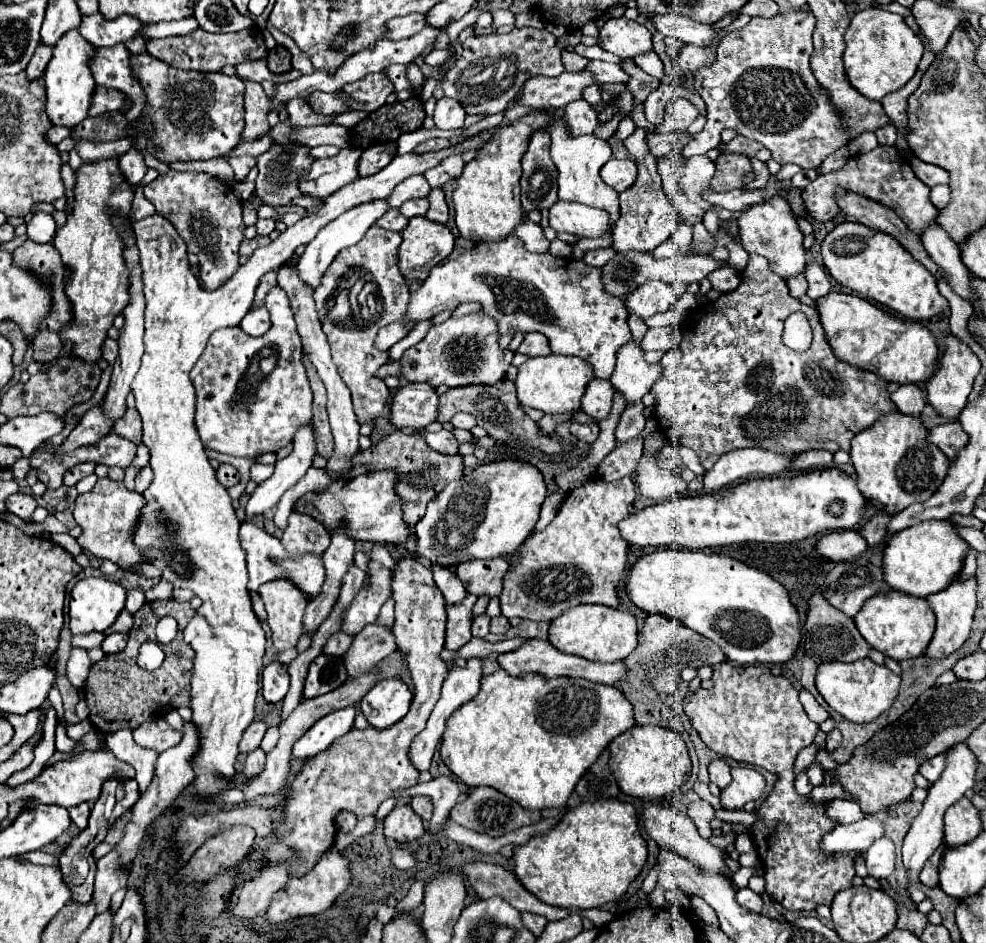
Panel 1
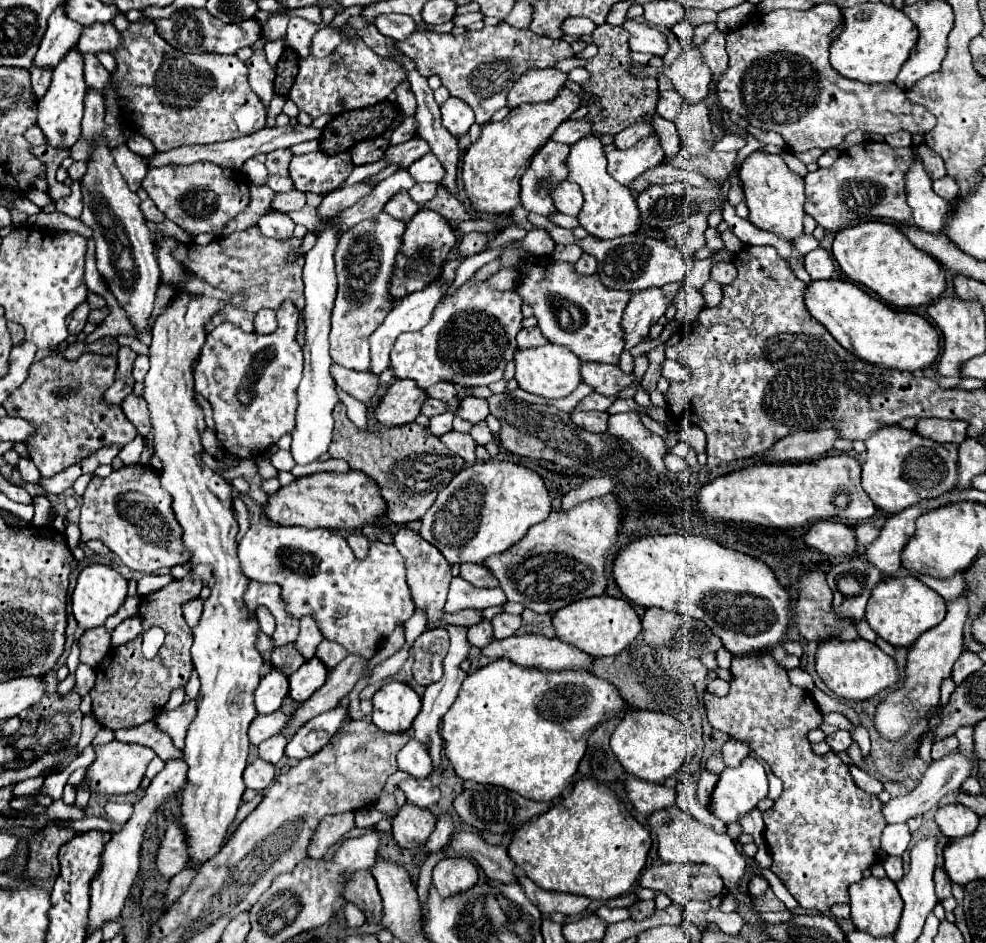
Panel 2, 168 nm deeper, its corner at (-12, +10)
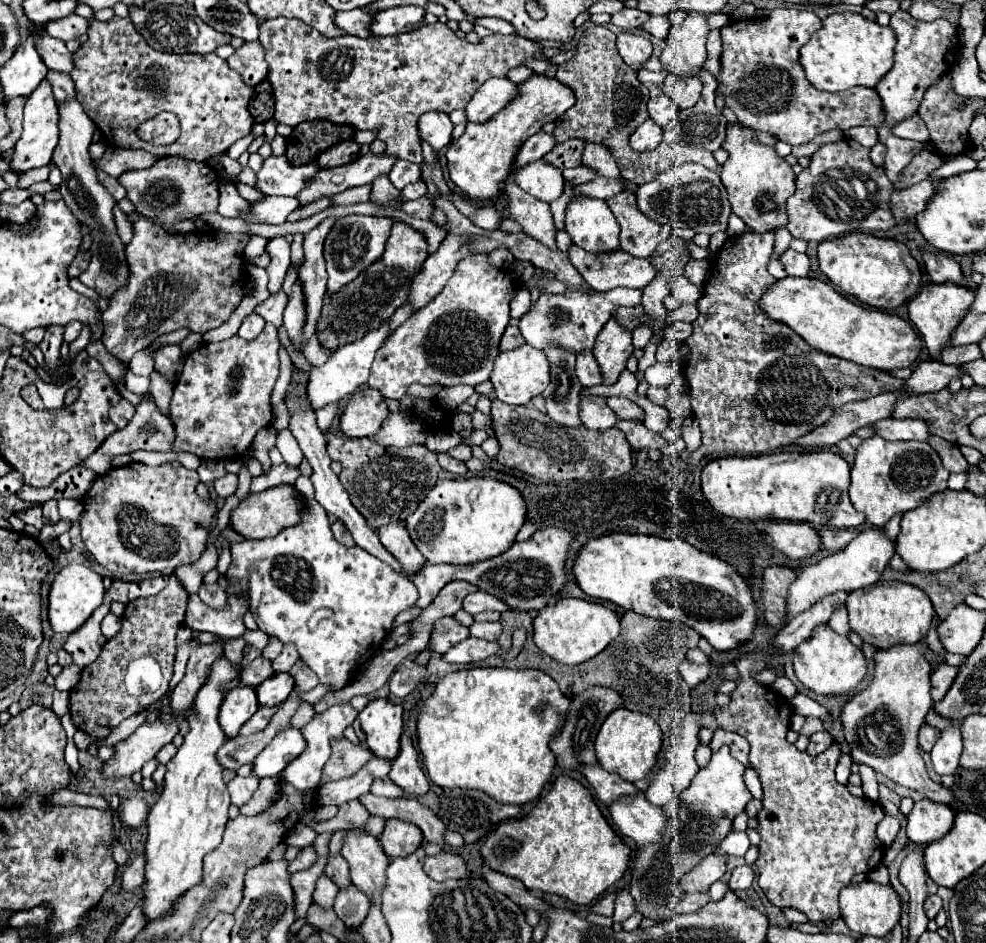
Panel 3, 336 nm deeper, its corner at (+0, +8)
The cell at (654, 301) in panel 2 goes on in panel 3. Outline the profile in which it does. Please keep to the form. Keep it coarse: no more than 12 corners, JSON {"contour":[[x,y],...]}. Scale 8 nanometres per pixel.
{"contour":[[613,318],[593,356],[603,384],[615,384],[633,354],[631,332]]}

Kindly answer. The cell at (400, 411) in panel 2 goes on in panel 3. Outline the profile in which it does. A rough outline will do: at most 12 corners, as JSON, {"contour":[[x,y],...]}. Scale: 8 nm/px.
{"contour":[[375,388],[351,396],[339,418],[349,438],[373,436],[389,410]]}

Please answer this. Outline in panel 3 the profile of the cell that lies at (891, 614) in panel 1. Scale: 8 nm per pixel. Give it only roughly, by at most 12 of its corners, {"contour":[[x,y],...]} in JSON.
{"contour":[[905,582],[849,592],[851,630],[875,648],[917,644],[935,618]]}

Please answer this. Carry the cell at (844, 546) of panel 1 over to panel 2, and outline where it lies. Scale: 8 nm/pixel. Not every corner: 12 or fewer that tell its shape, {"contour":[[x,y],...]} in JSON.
{"contour":[[819,520],[805,542],[823,554],[853,556],[855,530],[833,520]]}

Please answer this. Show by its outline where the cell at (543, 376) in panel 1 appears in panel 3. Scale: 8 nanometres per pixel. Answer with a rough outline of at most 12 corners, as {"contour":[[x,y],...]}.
{"contour":[[529,344],[501,352],[495,398],[527,404],[549,386],[549,362]]}

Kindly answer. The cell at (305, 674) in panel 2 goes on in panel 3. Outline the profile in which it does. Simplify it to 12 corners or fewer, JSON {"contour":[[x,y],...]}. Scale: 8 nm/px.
{"contour":[[271,674],[257,690],[261,706],[279,706],[291,694],[293,678]]}

